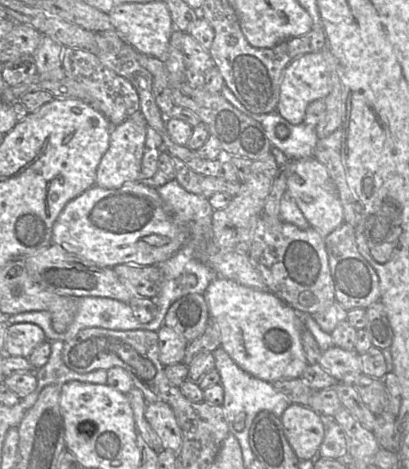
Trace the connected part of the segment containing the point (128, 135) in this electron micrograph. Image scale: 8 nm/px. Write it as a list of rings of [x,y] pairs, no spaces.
[[[139,111],[113,127],[109,148],[97,168],[95,181],[97,186],[105,189],[118,189],[128,182],[140,182],[147,130],[147,122]]]

